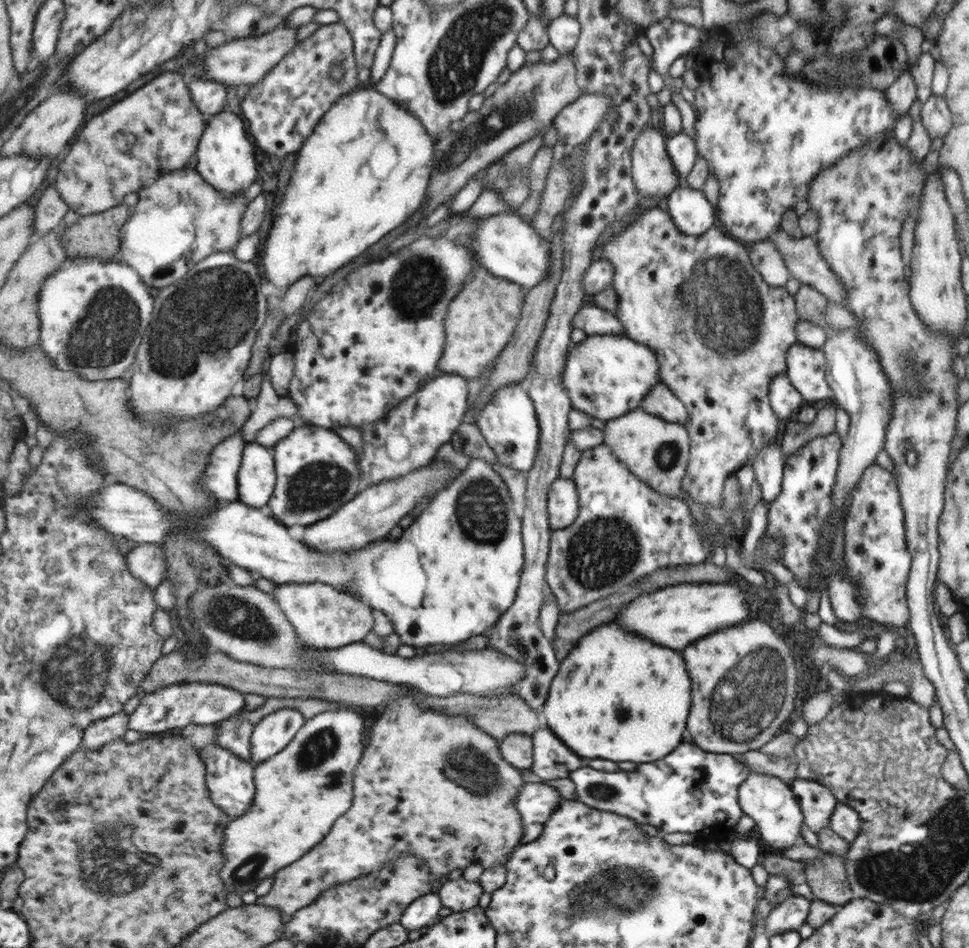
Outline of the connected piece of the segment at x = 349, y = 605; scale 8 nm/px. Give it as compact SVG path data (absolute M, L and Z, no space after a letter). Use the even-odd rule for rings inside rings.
M329 584L279 585L273 590L273 598L293 623L303 644L316 650L336 650L355 642L362 642L375 624L373 607Z

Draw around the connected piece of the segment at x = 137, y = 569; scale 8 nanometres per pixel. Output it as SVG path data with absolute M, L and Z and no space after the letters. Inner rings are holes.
M141 543L126 555L128 568L137 580L157 589L166 580L169 558L165 546L159 543Z

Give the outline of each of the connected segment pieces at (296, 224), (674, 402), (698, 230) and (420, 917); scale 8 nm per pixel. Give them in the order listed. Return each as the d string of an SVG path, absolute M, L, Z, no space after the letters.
M376 87L343 96L297 152L299 158L291 183L283 188L284 197L275 208L266 248L258 258L265 268L266 278L276 287L275 293L283 289L287 293L294 282L305 277L333 274L421 210L432 183L437 143L422 120Z
M661 382L652 386L652 390L644 397L639 408L670 423L685 426L688 421L688 409L668 386Z
M683 182L674 188L662 206L673 224L687 236L699 237L715 222L715 212L701 190L693 189Z
M431 892L417 899L415 903L411 903L408 910L404 912L400 923L407 930L419 930L423 926L433 925L433 920L439 916L439 912L443 907L438 893Z

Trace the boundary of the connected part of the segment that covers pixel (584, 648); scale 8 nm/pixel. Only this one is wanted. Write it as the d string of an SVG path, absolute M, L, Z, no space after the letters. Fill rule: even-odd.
M619 623L600 624L591 629L587 634L580 636L575 647L558 663L558 671L551 679L544 703L542 704L542 714L545 723L550 731L556 735L559 740L567 748L575 750L575 754L580 758L603 758L603 760L611 760L611 762L653 762L663 758L665 754L669 754L679 742L681 742L681 734L685 730L685 718L691 706L691 684L689 684L689 676L685 672L685 664L681 660L679 654L675 654L669 648L663 648L659 644L653 644L649 640L645 640L642 636L619 628Z

